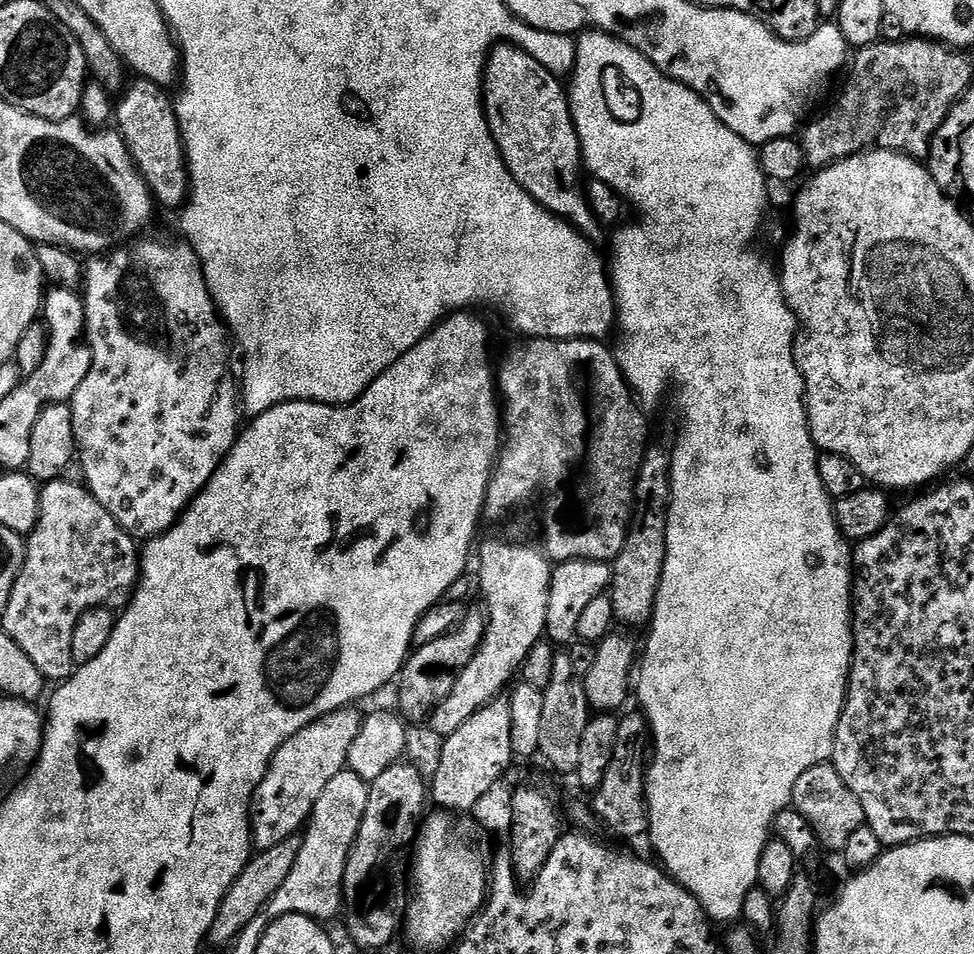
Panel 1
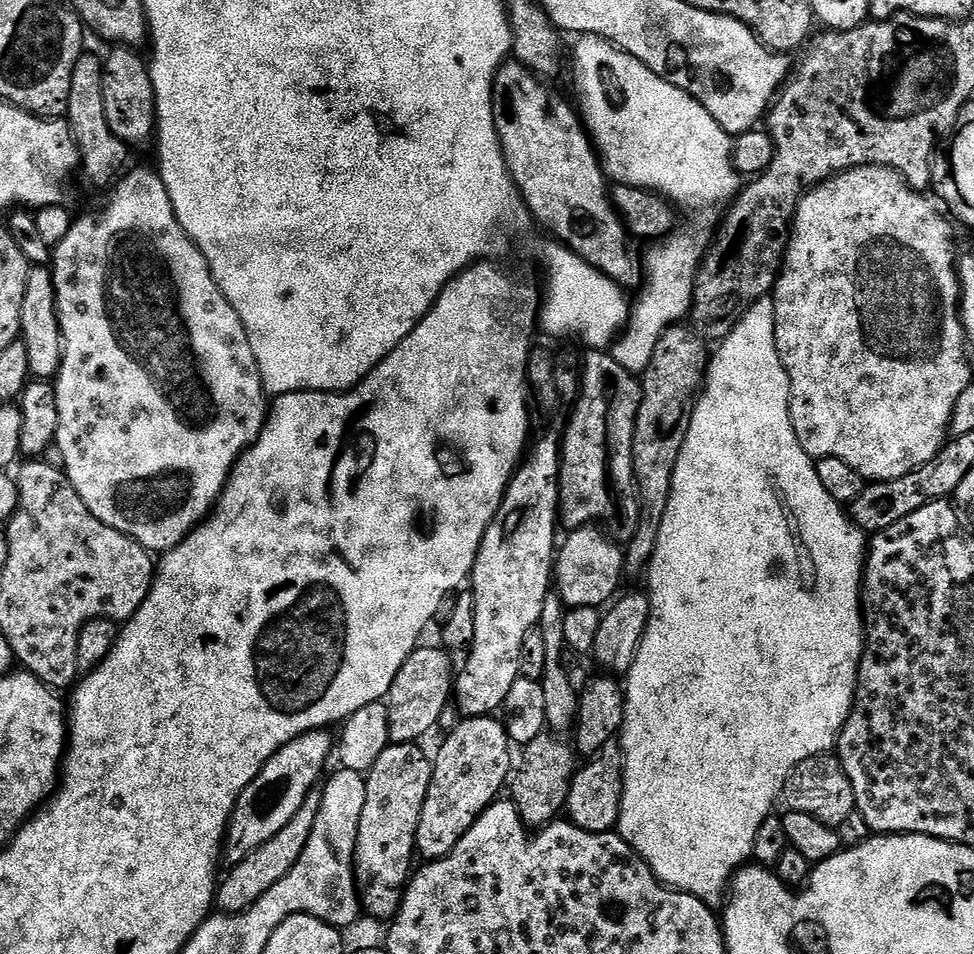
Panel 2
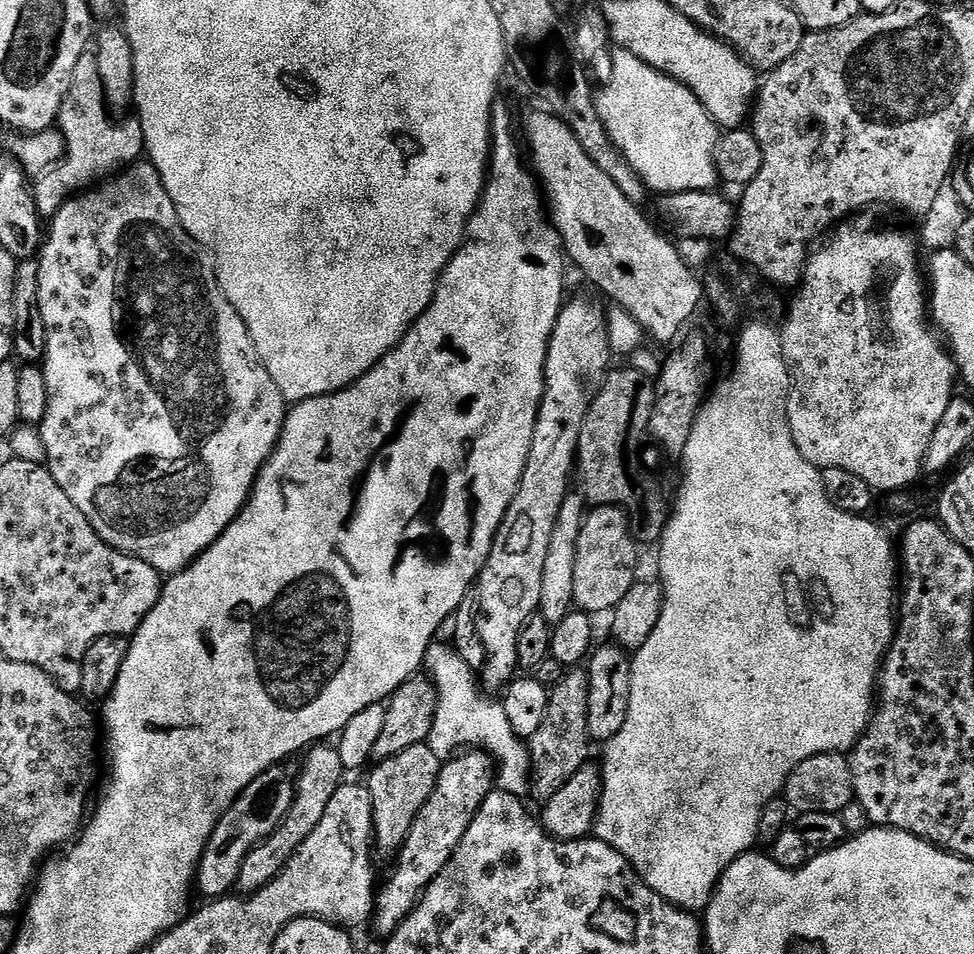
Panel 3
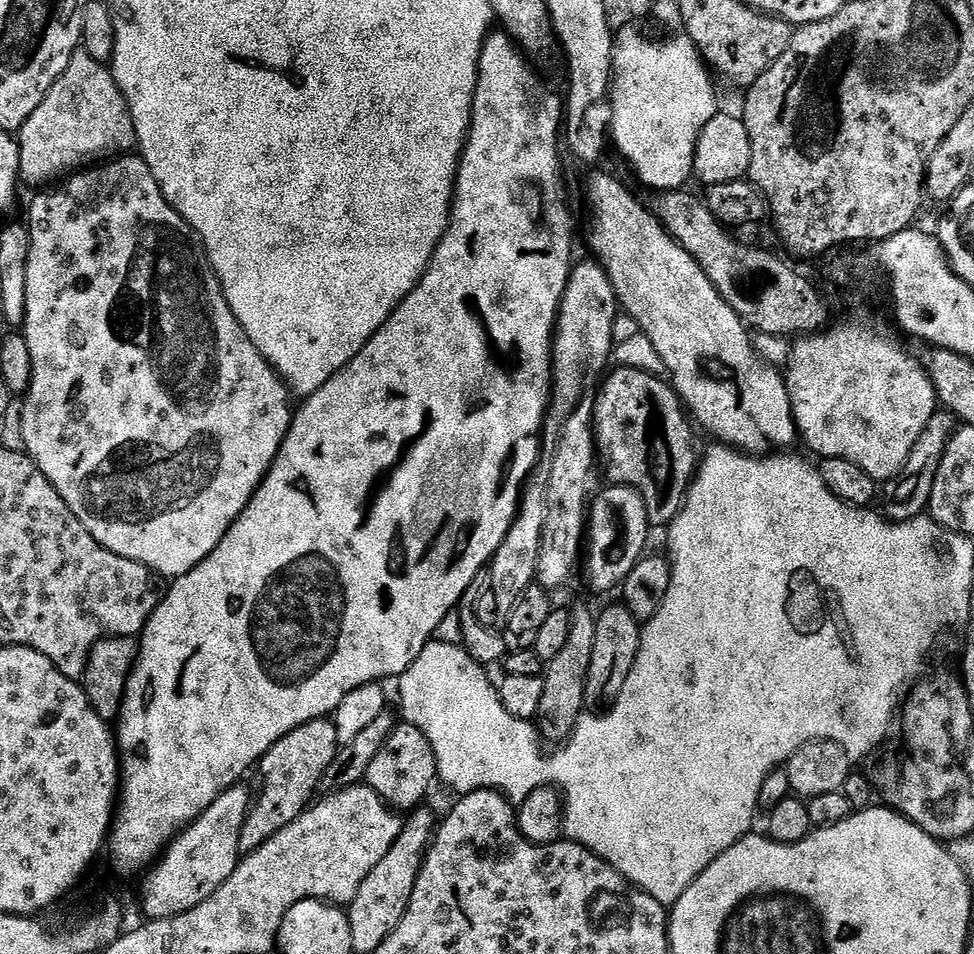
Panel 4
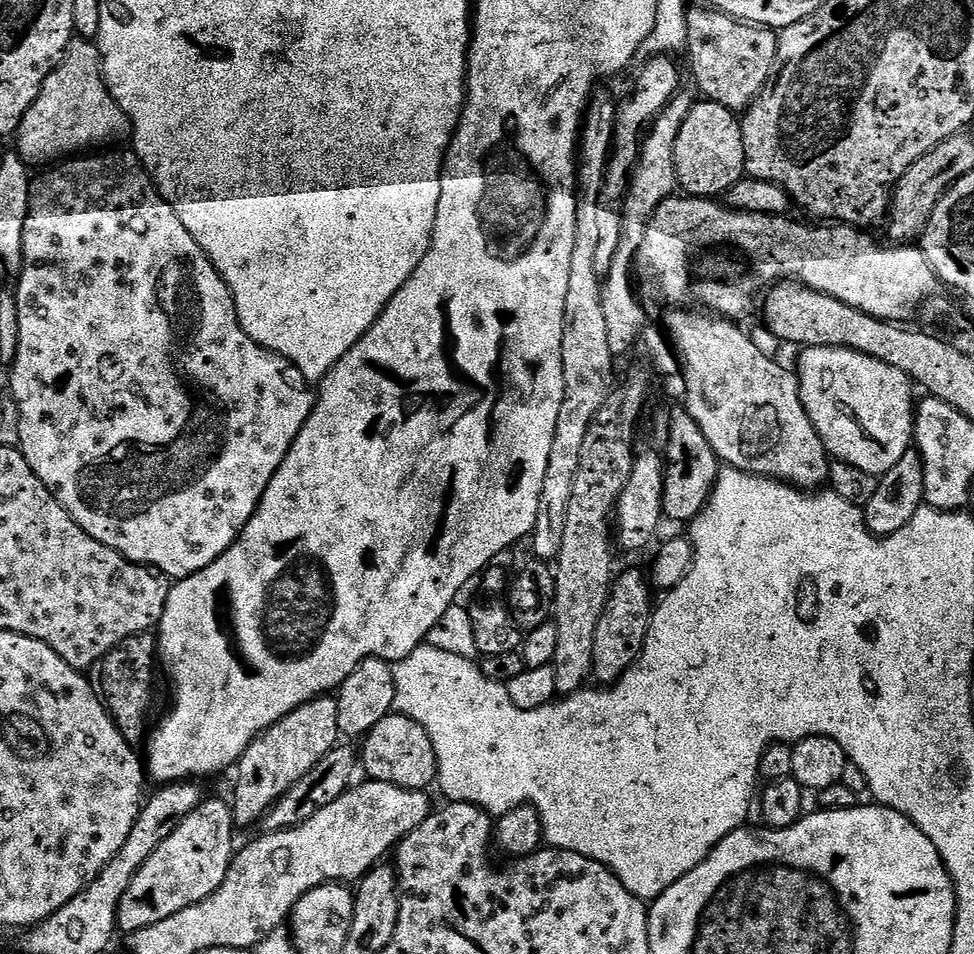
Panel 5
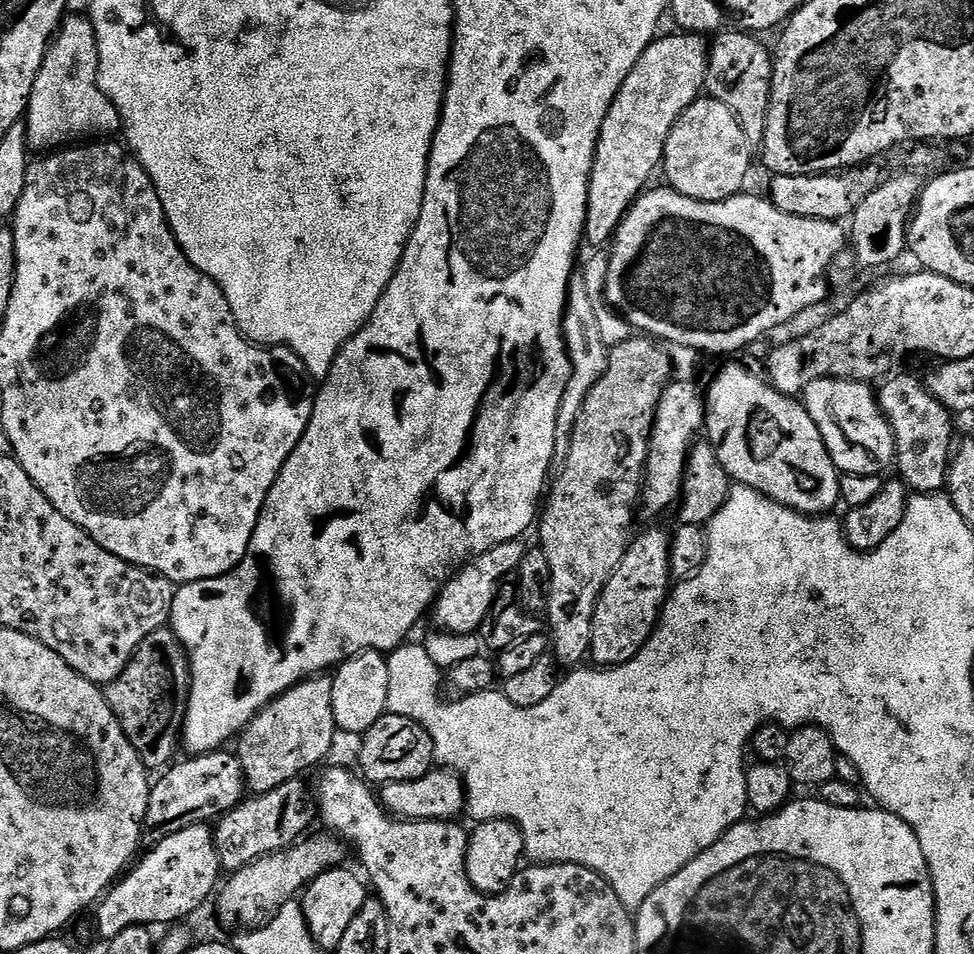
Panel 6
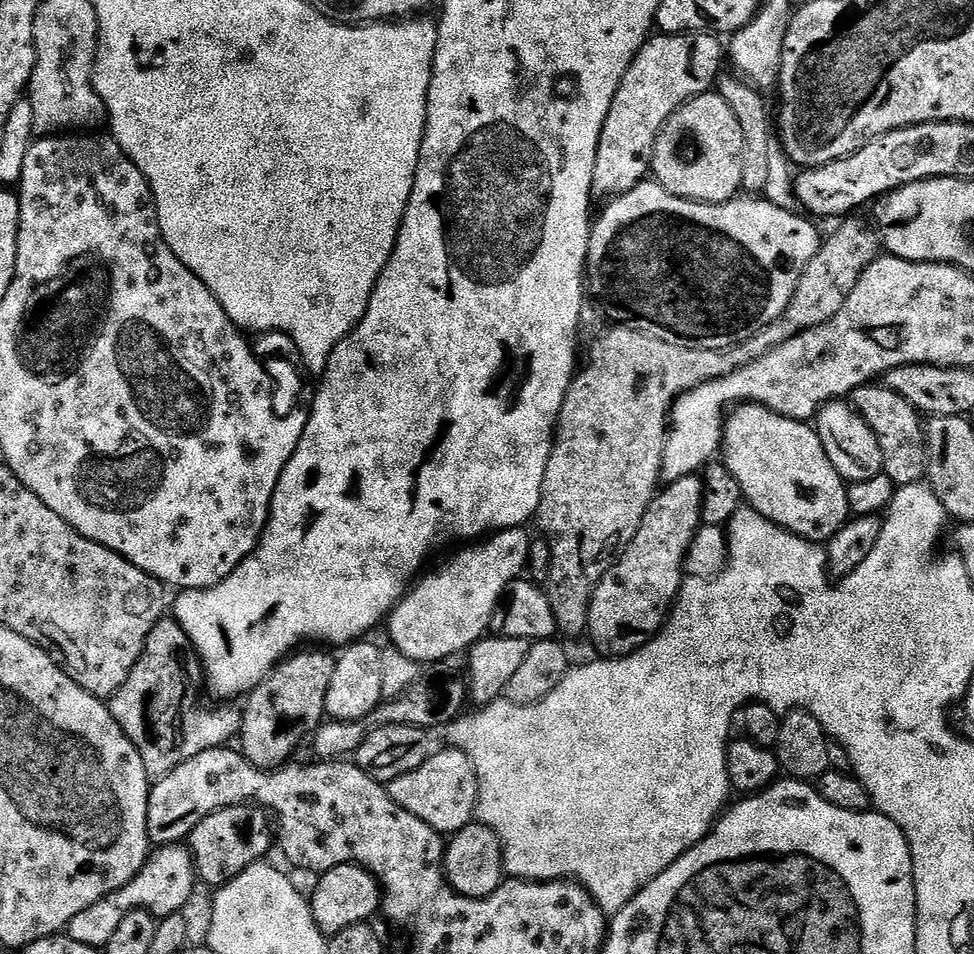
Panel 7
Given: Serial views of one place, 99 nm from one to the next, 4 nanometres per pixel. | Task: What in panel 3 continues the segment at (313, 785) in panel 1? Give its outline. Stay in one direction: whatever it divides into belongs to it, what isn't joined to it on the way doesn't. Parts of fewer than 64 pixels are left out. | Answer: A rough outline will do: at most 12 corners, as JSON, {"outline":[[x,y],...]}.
{"outline":[[267,768],[220,817],[196,868],[204,898],[236,888],[282,822],[293,773]]}

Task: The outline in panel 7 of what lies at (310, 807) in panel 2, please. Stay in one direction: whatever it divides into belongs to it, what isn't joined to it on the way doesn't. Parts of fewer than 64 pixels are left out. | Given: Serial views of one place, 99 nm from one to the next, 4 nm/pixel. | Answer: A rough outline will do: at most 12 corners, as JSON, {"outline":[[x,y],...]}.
{"outline":[[297,651],[247,697],[239,751],[279,770],[326,720],[337,657]]}

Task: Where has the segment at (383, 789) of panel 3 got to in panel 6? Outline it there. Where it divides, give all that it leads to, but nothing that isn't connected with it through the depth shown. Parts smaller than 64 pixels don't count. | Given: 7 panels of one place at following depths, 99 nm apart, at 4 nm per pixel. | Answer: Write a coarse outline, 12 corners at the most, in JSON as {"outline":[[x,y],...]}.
{"outline":[[385,714],[363,733],[369,785],[433,771],[434,742],[417,720]]}

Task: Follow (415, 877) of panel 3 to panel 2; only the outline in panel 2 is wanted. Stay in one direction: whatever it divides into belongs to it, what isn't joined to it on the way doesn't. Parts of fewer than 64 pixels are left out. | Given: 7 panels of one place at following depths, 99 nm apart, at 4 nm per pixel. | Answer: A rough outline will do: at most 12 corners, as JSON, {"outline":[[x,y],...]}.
{"outline":[[464,718],[432,760],[416,851],[440,860],[514,768],[503,719]]}

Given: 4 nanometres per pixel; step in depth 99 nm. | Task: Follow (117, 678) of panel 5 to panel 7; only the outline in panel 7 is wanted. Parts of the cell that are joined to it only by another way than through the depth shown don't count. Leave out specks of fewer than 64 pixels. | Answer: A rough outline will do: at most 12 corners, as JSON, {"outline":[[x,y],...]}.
{"outline":[[159,620],[110,700],[149,777],[239,737],[200,655]]}

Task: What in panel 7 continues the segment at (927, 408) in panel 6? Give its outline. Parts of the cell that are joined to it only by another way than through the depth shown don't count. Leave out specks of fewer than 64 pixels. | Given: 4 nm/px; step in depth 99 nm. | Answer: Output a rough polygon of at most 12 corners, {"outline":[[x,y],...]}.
{"outline":[[873,382],[850,397],[874,430],[883,475],[897,486],[926,476],[921,413]]}

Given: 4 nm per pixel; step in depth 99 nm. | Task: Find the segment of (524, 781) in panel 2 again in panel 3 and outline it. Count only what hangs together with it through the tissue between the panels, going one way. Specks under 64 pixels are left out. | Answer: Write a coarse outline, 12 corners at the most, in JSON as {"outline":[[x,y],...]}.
{"outline":[[588,673],[548,694],[527,741],[530,792],[549,800],[589,763]]}

